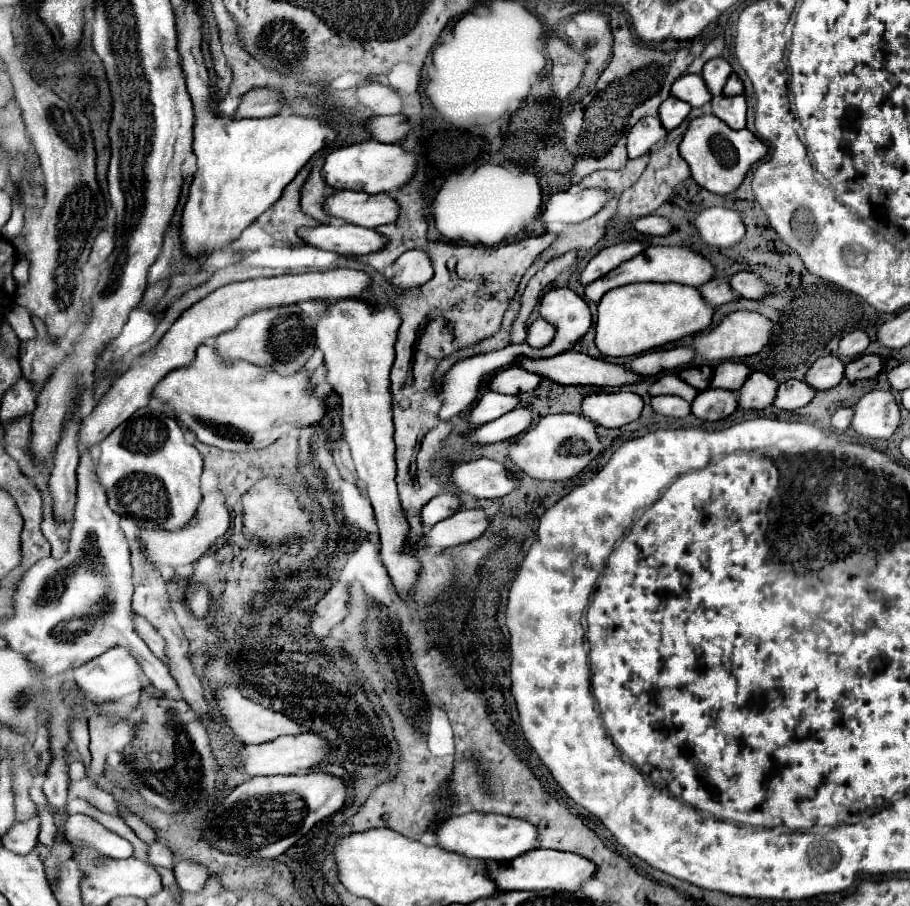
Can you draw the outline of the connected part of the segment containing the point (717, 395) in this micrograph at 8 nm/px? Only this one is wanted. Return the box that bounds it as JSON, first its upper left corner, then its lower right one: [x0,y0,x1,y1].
[692,389,736,421]

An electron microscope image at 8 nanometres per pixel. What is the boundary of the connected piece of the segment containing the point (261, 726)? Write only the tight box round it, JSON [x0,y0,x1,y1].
[214,685,308,745]

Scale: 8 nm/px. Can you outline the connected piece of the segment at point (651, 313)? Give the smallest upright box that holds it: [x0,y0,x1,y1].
[598,283,714,357]

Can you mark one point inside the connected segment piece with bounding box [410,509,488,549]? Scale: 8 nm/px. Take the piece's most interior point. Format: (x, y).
(463, 526)

